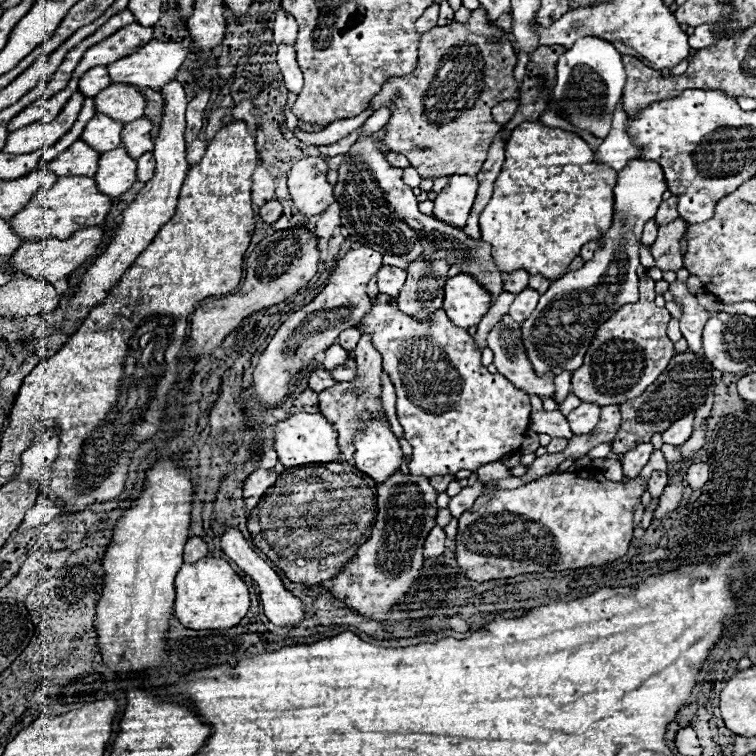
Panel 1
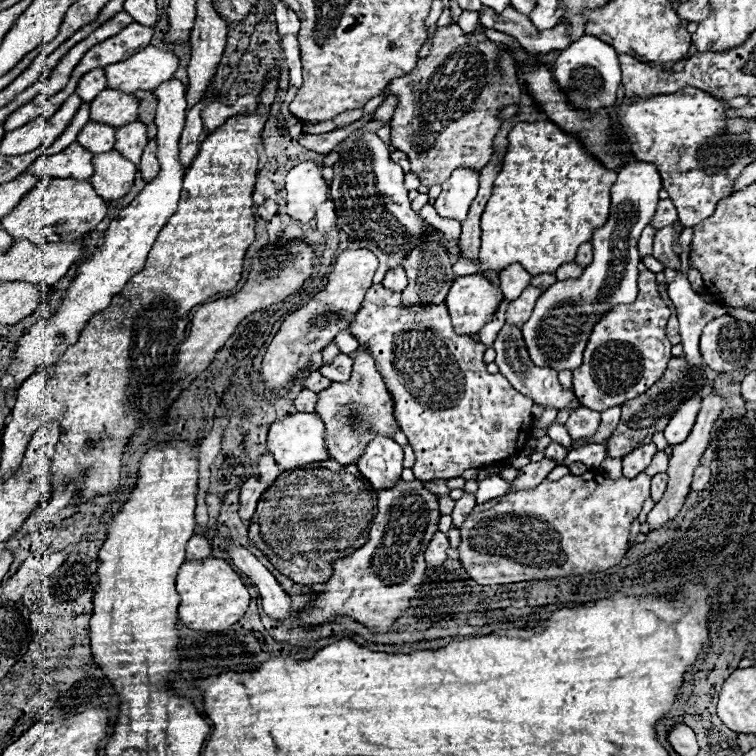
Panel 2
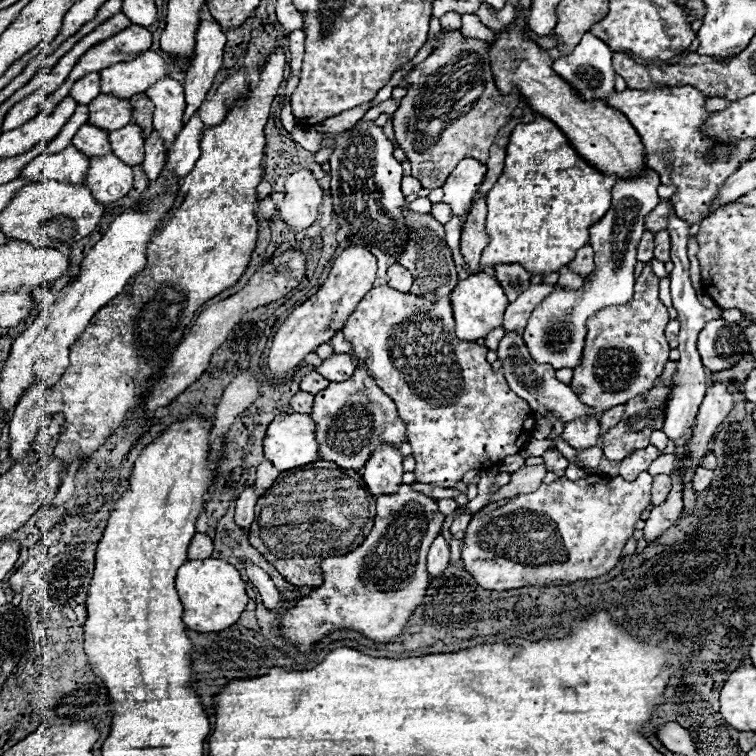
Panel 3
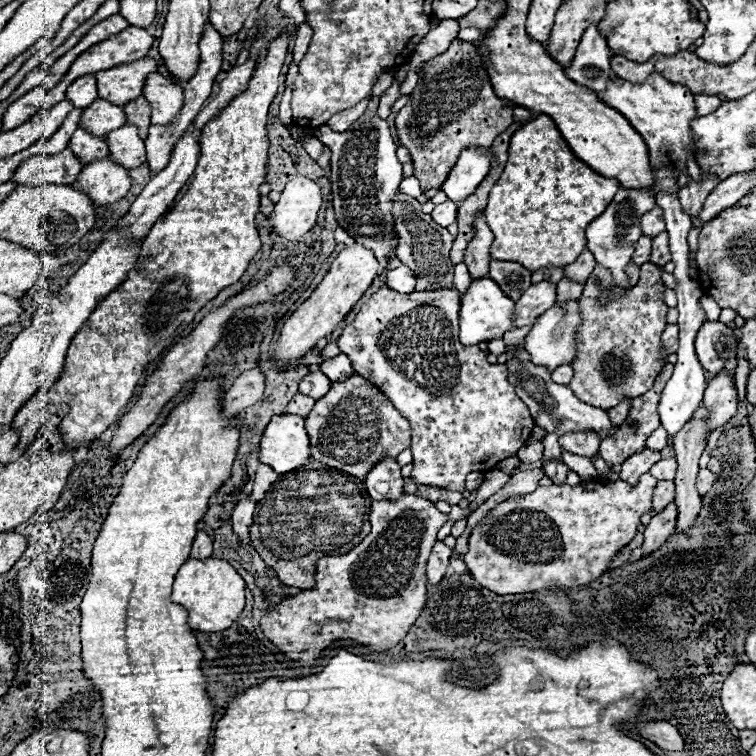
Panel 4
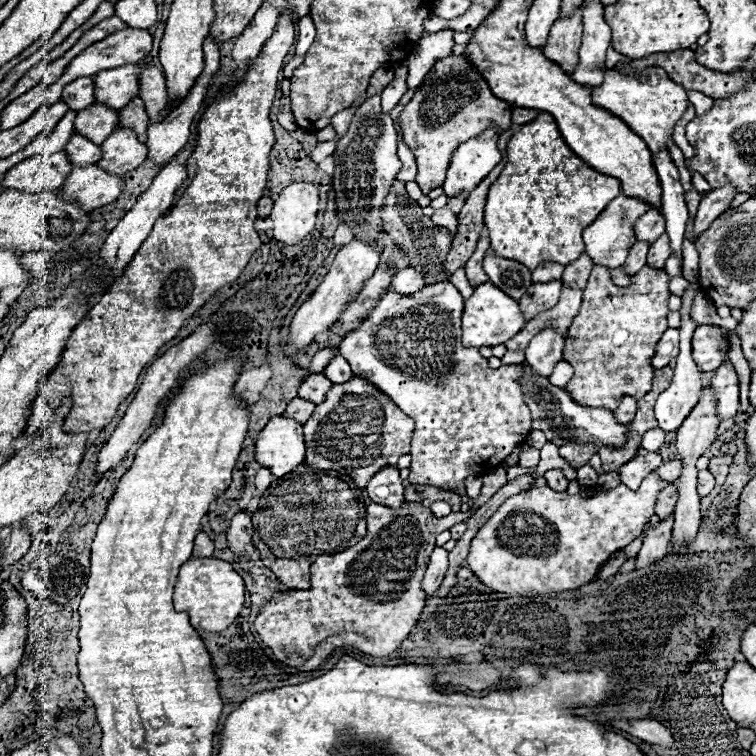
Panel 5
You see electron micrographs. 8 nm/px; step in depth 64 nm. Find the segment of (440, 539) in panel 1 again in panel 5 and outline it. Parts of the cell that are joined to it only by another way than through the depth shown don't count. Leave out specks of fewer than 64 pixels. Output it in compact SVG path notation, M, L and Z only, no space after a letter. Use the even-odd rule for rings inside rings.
M436 546L430 556L424 580L422 580L422 588L428 596L440 588L440 584L446 576L446 570L448 570L448 550L444 550L442 546Z

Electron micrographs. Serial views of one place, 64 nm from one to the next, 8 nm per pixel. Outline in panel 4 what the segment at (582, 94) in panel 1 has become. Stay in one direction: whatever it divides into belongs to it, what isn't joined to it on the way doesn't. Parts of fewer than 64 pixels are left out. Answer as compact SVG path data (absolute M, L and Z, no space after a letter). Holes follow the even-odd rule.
M596 24L586 28L570 66L564 66L564 74L590 92L600 94L606 90L610 78L610 48Z

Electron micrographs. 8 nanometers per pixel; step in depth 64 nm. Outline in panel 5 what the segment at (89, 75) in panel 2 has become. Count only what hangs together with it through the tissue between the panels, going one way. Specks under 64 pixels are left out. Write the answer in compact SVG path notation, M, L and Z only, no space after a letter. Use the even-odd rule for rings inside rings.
M92 76L78 78L78 80L70 82L70 84L64 88L62 100L64 100L72 110L84 110L84 108L88 108L90 104L94 104L96 98L94 98L94 80L92 80Z

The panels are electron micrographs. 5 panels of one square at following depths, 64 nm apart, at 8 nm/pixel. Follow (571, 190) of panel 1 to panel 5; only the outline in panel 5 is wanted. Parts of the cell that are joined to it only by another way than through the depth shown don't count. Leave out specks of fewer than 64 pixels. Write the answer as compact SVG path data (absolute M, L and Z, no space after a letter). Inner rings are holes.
M540 114L532 122L524 124L508 142L508 164L500 178L490 186L484 226L490 230L492 250L500 258L516 260L530 270L538 268L542 262L570 264L584 252L582 232L598 218L598 214L620 194L620 182L612 176L604 176L580 160L564 142L558 126L550 114Z

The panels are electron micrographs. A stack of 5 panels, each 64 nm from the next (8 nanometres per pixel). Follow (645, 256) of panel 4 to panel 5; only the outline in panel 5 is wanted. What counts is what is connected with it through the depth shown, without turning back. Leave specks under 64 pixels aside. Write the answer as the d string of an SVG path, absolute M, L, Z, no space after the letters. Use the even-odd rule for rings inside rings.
M636 242L626 258L626 264L624 264L624 270L628 274L636 274L642 266L646 266L646 254L648 254L648 248L650 244L648 242Z

